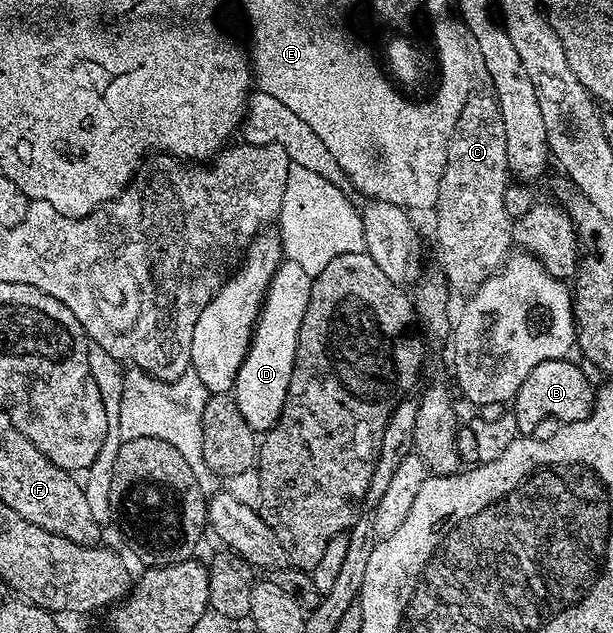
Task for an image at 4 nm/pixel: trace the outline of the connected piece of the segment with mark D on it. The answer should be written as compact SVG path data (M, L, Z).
M285 258L264 294L260 318L256 321L254 334L248 344L248 356L238 369L234 388L234 398L242 417L246 417L252 430L257 433L269 431L284 408L298 349L298 329L302 329L306 305L310 305L313 278L309 271L298 265L298 261Z

